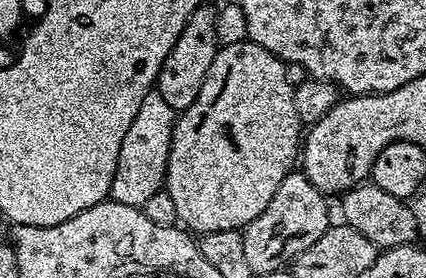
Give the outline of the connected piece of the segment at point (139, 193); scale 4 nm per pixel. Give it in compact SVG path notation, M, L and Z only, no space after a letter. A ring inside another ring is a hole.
M157 91L144 95L144 103L140 103L140 111L136 111L136 119L132 119L128 135L124 135L124 143L120 143L116 175L110 188L110 197L113 200L141 207L151 195L163 192L175 120L176 111L168 107L164 95Z

